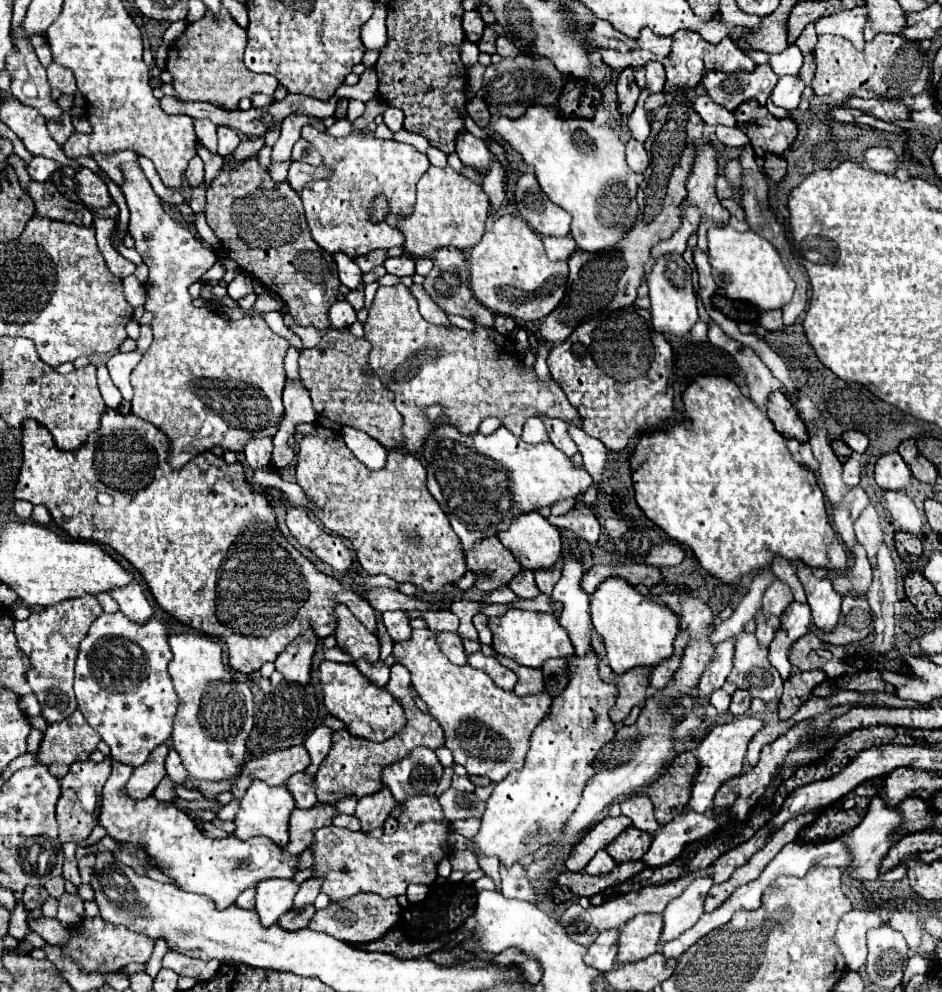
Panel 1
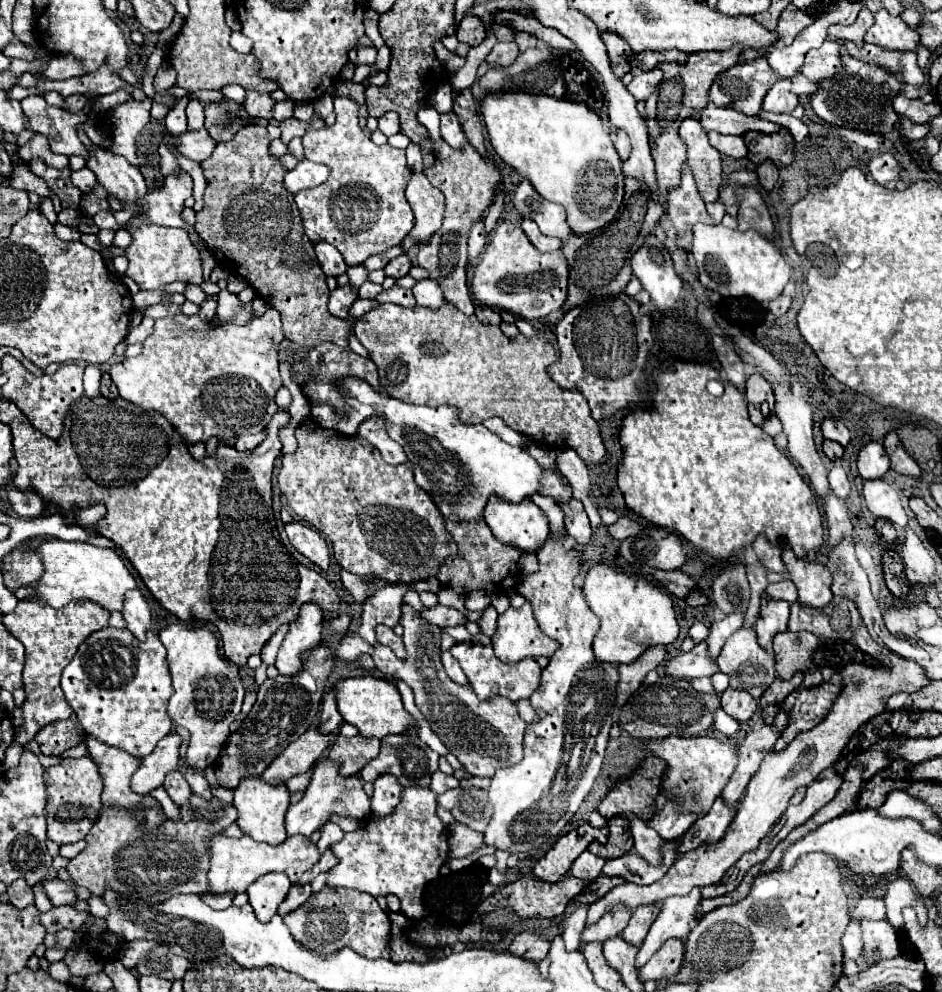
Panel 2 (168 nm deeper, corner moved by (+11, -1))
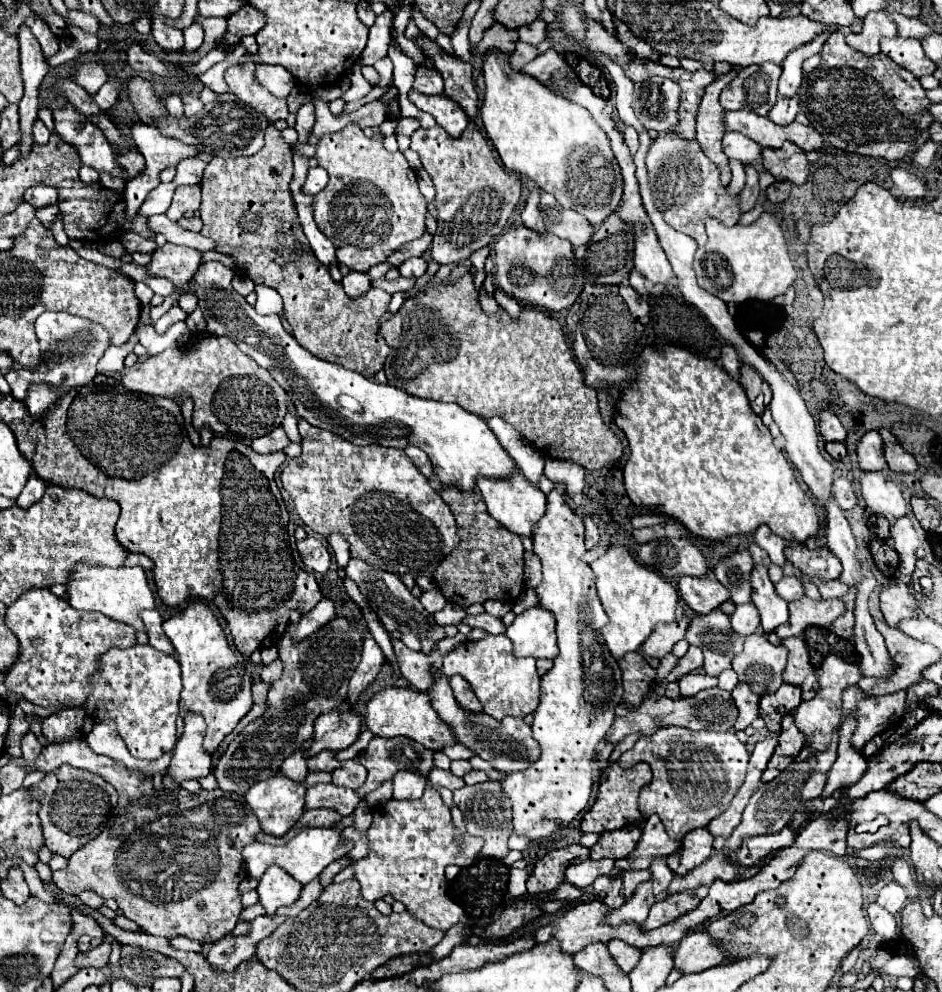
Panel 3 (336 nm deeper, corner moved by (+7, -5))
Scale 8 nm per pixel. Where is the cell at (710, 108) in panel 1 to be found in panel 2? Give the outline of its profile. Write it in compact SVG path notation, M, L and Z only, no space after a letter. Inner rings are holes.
M708 103L702 109L700 123L706 131L720 131L728 135L744 135L748 131L758 131L758 133L778 133L782 127L778 123L766 121L760 115L748 117L740 111L734 109L720 109L714 103Z

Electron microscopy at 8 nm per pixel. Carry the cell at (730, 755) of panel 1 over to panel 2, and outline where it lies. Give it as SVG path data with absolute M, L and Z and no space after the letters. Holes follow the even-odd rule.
M662 791L658 797L656 797L656 811L654 811L654 817L648 821L648 825L652 829L658 831L658 835L664 839L664 841L676 841L680 839L688 827L696 821L698 817L690 817L686 813L678 813L674 811L674 803L670 799L666 799L666 793Z

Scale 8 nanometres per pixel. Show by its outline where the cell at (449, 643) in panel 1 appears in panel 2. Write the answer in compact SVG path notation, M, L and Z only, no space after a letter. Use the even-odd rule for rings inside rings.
M444 651L444 653L442 653L442 663L444 663L444 669L446 669L446 673L448 673L448 677L450 677L452 681L456 681L456 683L460 683L460 685L468 685L468 679L466 679L464 671L462 671L460 665L456 663L456 659L452 659L450 651Z

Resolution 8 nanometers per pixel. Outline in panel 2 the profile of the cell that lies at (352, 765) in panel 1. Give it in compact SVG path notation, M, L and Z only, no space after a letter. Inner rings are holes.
M338 735L328 749L328 757L342 763L342 775L356 775L360 769L378 755L380 741L364 737Z

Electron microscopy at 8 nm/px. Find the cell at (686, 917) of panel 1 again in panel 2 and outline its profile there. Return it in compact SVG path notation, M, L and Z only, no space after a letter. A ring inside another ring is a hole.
M692 889L688 895L666 899L662 911L658 913L656 921L652 923L638 955L636 955L636 969L644 967L648 959L670 939L670 937L686 937L692 929L694 913L700 901L700 889Z

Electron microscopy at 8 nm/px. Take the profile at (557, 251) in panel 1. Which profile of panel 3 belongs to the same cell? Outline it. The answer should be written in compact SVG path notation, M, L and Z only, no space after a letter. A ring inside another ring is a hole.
M532 191L530 197L528 197L528 203L522 211L522 223L532 229L532 231L540 231L540 233L546 233L546 225L542 221L542 215L540 215L540 209L538 209L538 201L540 201L540 195L538 191Z

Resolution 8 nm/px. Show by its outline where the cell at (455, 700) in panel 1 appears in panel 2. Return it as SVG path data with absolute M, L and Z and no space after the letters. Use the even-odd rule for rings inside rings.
M402 603L400 625L404 627L404 645L408 651L408 659L400 661L388 647L384 645L368 645L358 635L346 635L336 649L336 657L344 661L354 661L360 653L368 653L378 671L384 675L392 675L408 683L416 695L416 705L424 719L430 723L432 731L444 741L444 745L458 757L464 769L470 775L492 777L498 767L516 765L524 757L524 729L526 723L520 719L516 703L508 703L506 699L492 699L492 703L480 703L470 685L458 685L448 679L442 661L440 661L440 627L420 619L418 611L408 603Z

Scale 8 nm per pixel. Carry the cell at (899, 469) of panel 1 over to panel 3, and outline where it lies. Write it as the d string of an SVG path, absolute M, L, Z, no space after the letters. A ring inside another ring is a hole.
M868 431L858 443L858 463L862 471L882 471L888 467L884 459L884 445L878 431Z

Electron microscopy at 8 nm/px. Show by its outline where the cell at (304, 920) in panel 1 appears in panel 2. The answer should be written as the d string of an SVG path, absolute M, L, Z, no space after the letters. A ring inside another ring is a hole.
M306 883L306 885L292 885L288 897L286 897L284 903L278 907L278 913L280 913L280 915L286 915L288 911L294 911L294 909L300 907L302 903L306 903L306 899L308 899L310 895L312 895L310 883Z

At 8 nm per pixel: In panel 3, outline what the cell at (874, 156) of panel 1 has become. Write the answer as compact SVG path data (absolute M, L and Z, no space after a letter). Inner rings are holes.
M892 169L890 171L890 177L894 181L894 189L900 195L906 195L910 199L918 199L918 197L924 197L926 195L924 183L916 175L912 175L912 173L904 171L904 169Z

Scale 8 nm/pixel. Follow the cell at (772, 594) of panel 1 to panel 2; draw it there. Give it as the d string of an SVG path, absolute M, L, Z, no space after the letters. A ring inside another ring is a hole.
M780 581L780 583L772 583L766 587L766 593L772 597L772 599L784 599L788 603L796 601L798 595L796 595L796 585L792 581Z

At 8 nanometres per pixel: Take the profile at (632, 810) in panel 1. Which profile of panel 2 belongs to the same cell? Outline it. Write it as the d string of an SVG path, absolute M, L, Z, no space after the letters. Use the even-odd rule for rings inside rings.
M626 815L632 823L632 837L634 837L634 849L636 853L648 861L652 867L660 867L662 865L662 839L660 835L656 835L656 831L652 831L652 827L648 827L644 821Z

